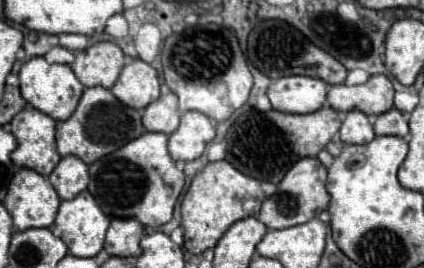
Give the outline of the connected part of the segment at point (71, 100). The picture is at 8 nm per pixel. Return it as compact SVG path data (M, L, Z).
M30 58L18 74L22 98L32 104L36 110L48 114L54 120L66 120L78 106L78 100L84 92L84 86L76 78L70 66L66 64L48 64L44 58Z

